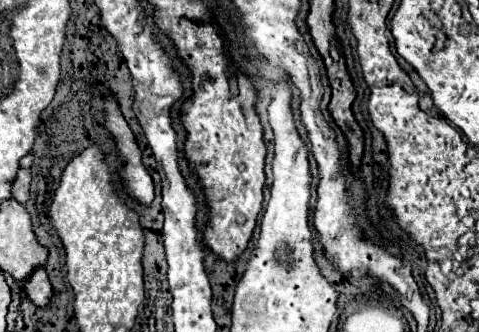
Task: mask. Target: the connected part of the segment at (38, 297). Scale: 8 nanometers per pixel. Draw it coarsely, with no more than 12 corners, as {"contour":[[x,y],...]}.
{"contour":[[39,267],[23,287],[37,307],[53,297],[51,281]]}

